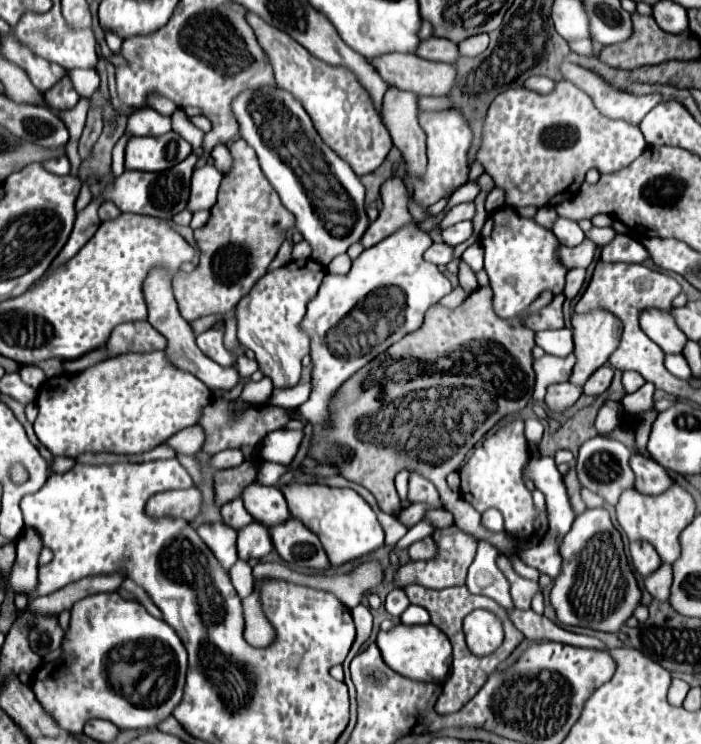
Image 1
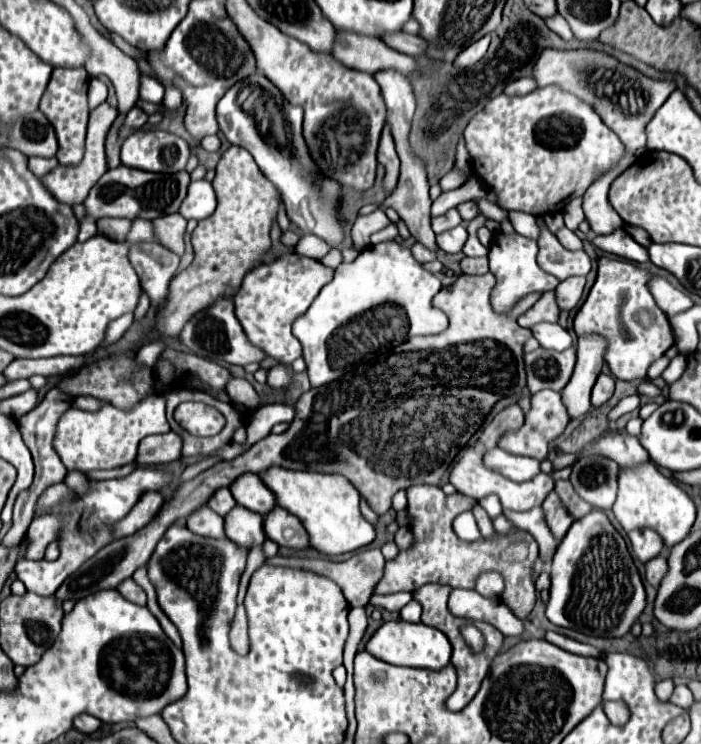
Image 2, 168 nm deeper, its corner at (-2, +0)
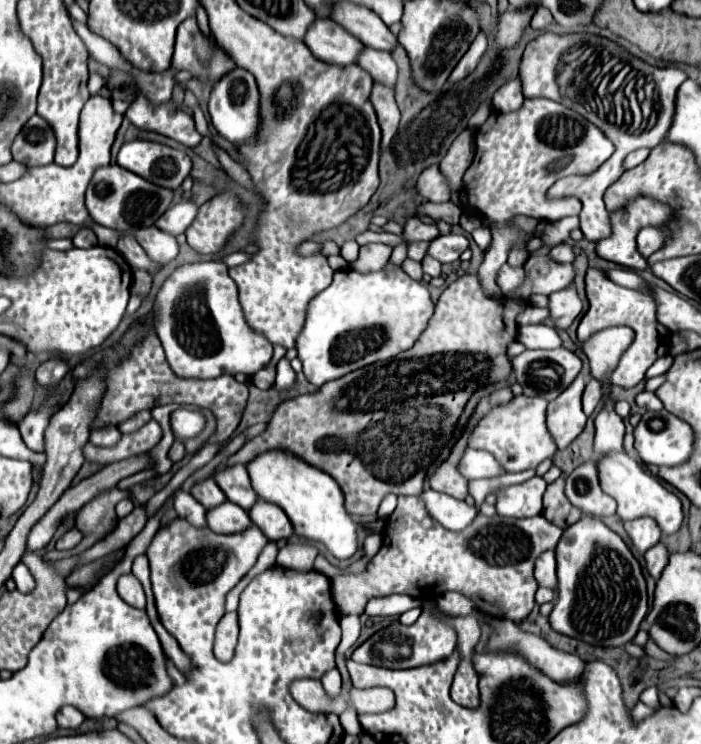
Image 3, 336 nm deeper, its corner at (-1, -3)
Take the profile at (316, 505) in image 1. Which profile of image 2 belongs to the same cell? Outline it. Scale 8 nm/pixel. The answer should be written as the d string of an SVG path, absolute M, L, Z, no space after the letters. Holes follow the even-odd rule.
M269 469L261 479L275 493L279 507L285 507L299 517L311 537L311 547L317 551L325 555L343 555L357 551L375 539L375 527L361 517L359 491L343 475Z

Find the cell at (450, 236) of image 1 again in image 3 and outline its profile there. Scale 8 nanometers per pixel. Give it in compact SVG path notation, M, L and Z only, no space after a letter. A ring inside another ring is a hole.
M448 234L448 236L438 236L432 240L428 256L440 260L442 264L456 262L460 254L470 246L468 238L462 234Z

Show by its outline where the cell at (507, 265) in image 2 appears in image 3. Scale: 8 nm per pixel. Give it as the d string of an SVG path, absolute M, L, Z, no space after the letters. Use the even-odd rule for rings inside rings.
M504 264L498 272L498 286L504 294L512 292L514 288L518 288L524 282L524 268L512 268L508 264Z

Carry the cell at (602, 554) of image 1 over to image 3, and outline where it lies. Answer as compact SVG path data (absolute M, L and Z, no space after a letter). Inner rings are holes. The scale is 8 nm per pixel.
M582 516L576 524L568 526L556 546L558 560L558 600L550 614L550 624L556 632L578 638L592 646L624 646L632 642L640 630L640 622L646 616L646 580L640 562L632 556L626 542L612 532L600 518Z

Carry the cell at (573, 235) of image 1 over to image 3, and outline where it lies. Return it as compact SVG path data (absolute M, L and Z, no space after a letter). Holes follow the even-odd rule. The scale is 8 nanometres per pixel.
M558 244L558 246L554 246L554 248L548 252L548 256L550 256L552 260L558 260L558 264L568 264L568 262L574 260L572 246L568 246L568 244Z

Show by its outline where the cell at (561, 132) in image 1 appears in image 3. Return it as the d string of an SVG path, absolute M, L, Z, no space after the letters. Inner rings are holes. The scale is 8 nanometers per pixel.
M546 98L524 100L518 112L492 114L476 130L474 140L476 156L464 180L468 205L473 215L478 214L494 222L492 242L484 250L484 262L478 268L478 278L482 282L482 290L488 296L502 296L496 284L498 270L516 244L530 240L524 230L512 226L512 220L526 216L534 220L556 222L566 216L578 216L582 204L576 198L548 200L546 190L564 176L588 176L594 172L612 156L614 144L584 116Z

